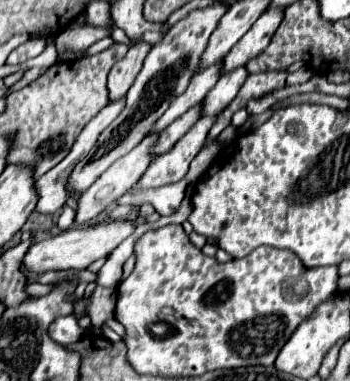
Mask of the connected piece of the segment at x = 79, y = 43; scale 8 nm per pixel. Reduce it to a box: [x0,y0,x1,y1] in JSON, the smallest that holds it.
[55,26,110,53]

